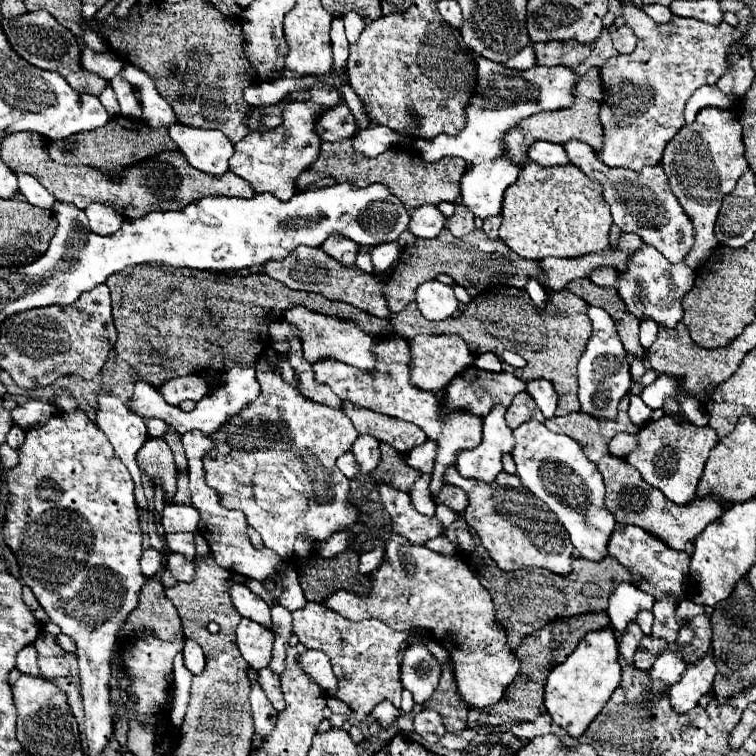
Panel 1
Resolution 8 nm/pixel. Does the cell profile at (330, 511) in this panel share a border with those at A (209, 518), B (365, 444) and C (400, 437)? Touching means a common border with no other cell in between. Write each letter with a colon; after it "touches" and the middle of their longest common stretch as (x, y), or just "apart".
A: touches (217, 490)
B: touches (353, 442)
C: touches (350, 420)

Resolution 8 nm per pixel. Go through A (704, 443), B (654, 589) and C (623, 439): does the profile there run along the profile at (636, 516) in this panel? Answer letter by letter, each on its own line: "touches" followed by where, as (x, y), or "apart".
A: touches (655, 486)
B: touches (652, 534)
C: touches (616, 455)

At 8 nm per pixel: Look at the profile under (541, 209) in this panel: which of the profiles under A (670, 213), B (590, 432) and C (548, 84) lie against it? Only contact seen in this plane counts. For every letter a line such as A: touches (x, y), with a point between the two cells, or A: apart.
A: touches (599, 185)
B: apart
C: touches (519, 174)

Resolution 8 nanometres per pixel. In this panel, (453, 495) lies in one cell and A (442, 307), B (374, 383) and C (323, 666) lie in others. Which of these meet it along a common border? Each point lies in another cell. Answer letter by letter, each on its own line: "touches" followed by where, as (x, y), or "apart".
A: apart
B: touches (439, 489)
C: apart

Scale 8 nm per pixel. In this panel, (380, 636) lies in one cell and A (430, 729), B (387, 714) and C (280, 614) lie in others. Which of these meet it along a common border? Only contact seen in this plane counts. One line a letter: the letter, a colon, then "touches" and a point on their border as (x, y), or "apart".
A: apart
B: touches (377, 704)
C: touches (291, 623)

